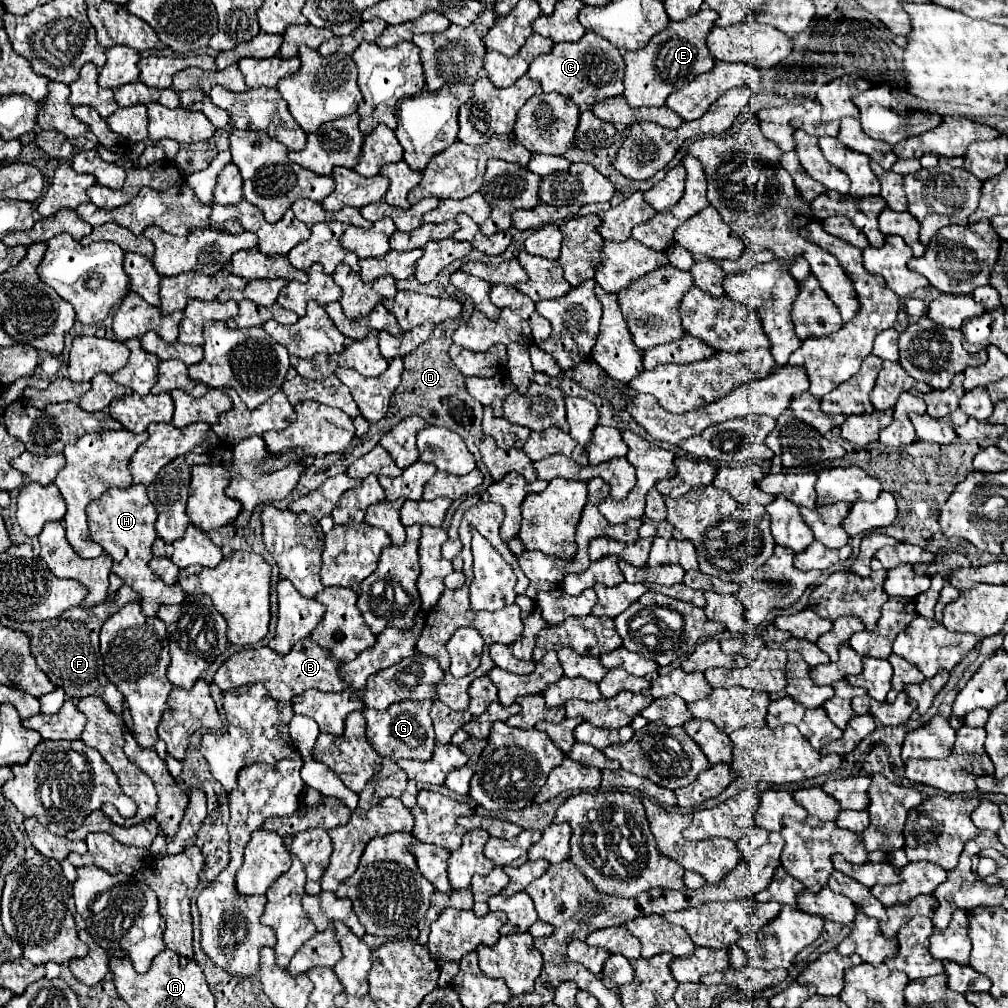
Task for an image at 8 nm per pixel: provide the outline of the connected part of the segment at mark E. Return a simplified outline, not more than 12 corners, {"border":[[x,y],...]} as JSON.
{"border":[[717,14],[669,22],[627,52],[629,106],[665,98],[713,68]]}

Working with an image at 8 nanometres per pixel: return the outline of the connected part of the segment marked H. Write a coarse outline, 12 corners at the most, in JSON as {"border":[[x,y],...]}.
{"border":[[143,484],[87,506],[91,538],[145,616],[185,592],[151,568],[157,512]]}

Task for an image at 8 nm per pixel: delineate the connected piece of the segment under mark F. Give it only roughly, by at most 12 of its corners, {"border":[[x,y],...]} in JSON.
{"border":[[135,592],[17,628],[45,676],[71,698],[99,694],[121,718],[103,674],[99,630]]}

